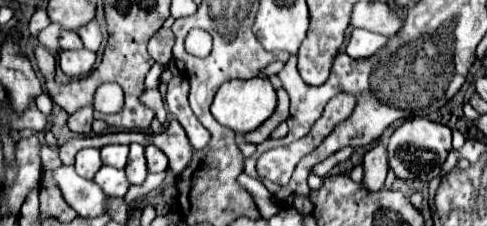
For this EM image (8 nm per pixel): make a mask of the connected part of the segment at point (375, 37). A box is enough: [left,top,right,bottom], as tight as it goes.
[346,29,386,59]

